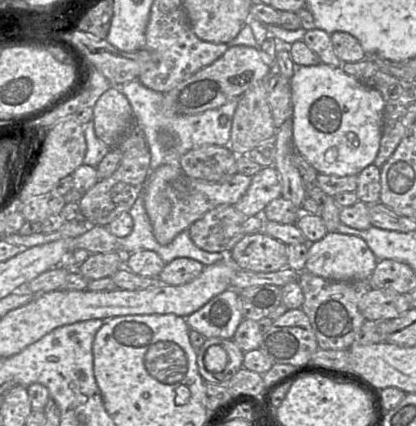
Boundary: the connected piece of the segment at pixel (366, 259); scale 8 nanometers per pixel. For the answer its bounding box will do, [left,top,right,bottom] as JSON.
[305,232,377,281]

